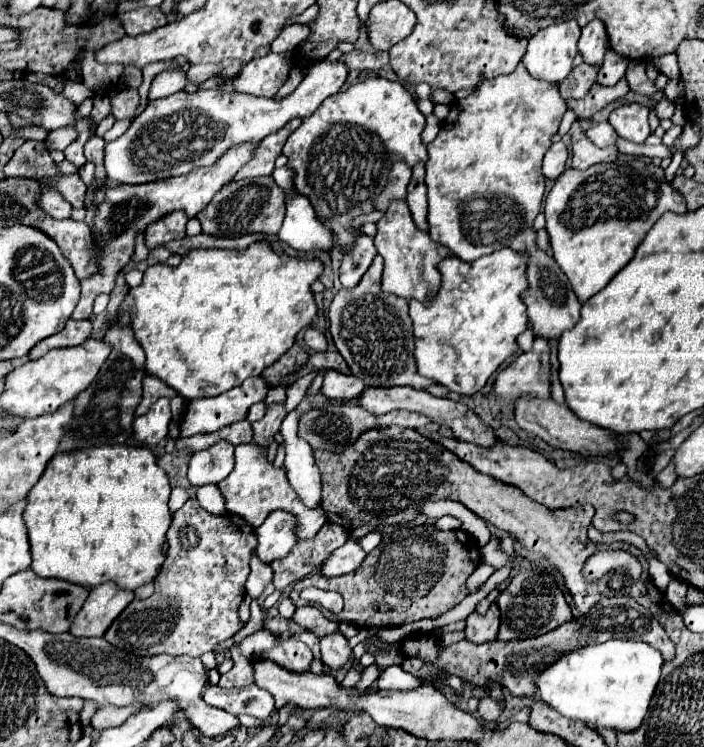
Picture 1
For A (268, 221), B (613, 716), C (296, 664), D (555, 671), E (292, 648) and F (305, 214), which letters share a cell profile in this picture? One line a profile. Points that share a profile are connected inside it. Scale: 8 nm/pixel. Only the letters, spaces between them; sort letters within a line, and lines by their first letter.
A
B D
C E
F

